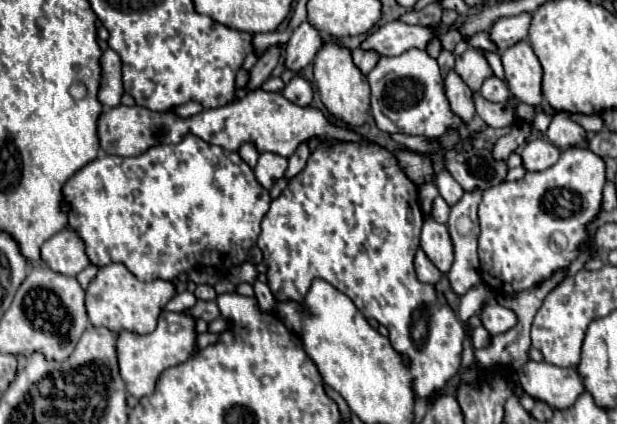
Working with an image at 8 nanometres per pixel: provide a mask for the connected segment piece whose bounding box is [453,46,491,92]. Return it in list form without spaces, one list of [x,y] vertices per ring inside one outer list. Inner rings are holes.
[[[467,48],[461,56],[455,58],[455,72],[461,76],[461,80],[473,90],[473,92],[479,92],[483,80],[487,76],[491,76],[491,66],[487,64],[487,60],[483,58],[481,52],[477,52],[475,48]]]

